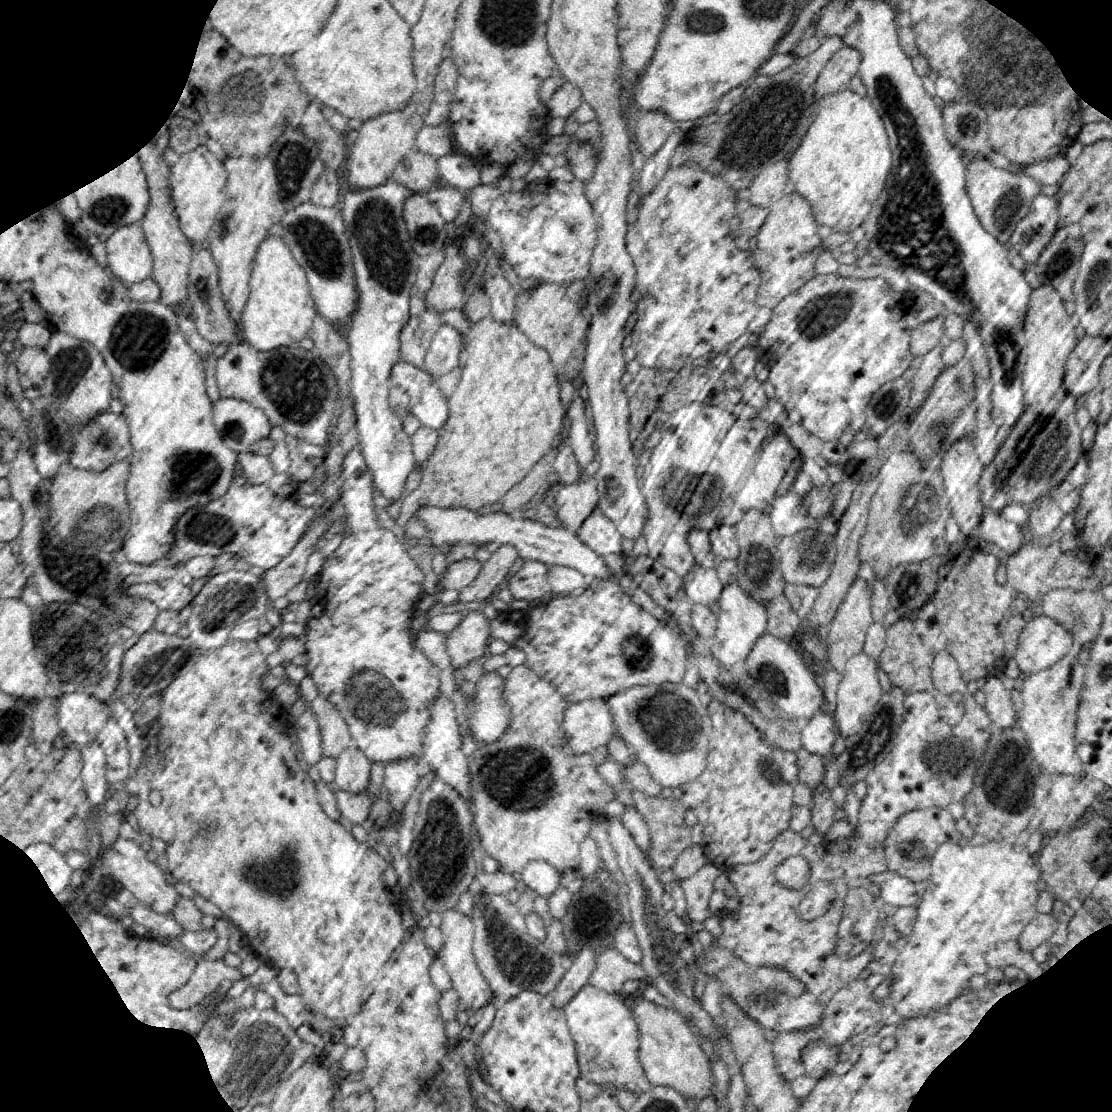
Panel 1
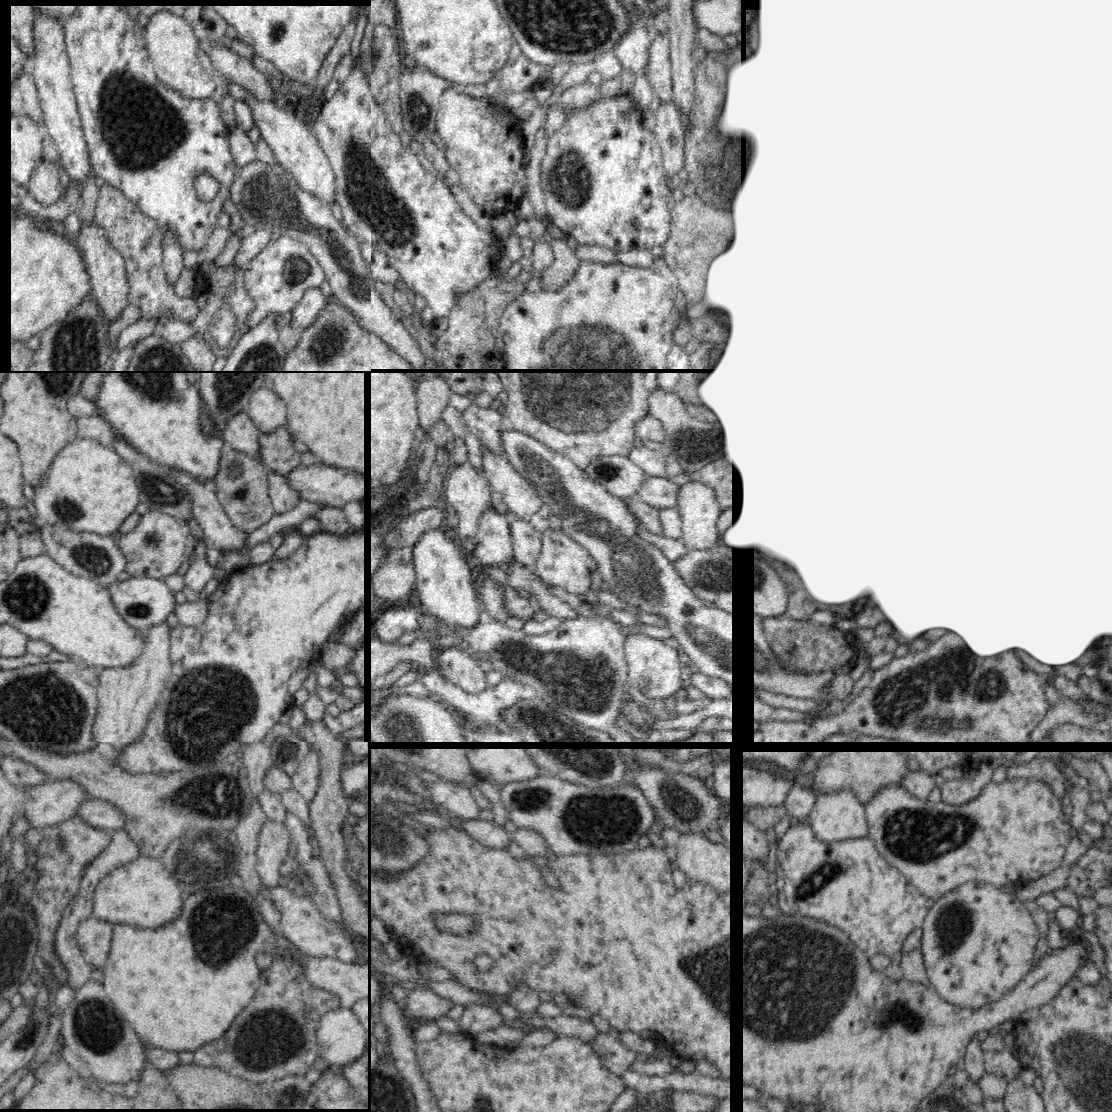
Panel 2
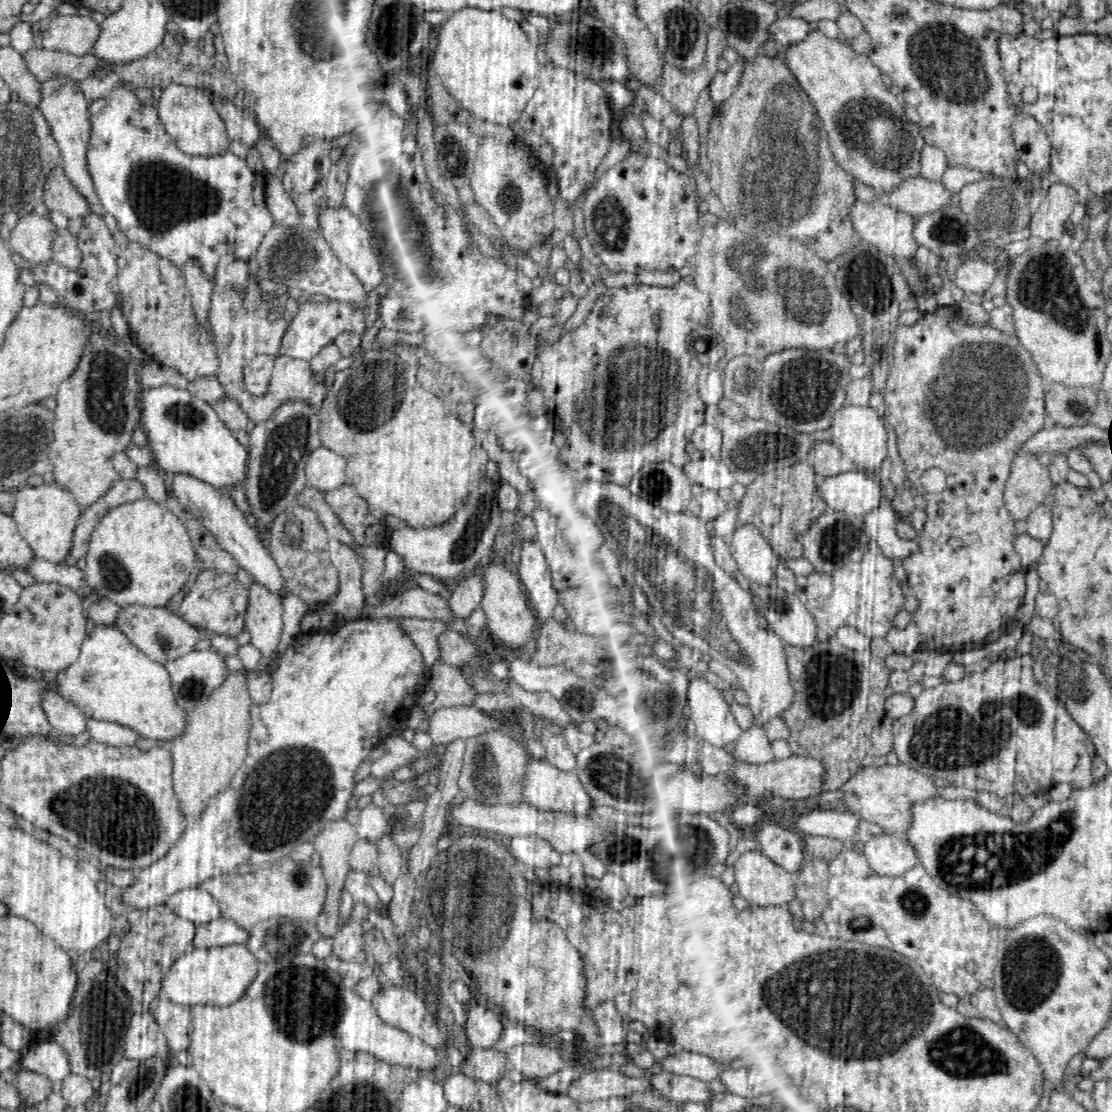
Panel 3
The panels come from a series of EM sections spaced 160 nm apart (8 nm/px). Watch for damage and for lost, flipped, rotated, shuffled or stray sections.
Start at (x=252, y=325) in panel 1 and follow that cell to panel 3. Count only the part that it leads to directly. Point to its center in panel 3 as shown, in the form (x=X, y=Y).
(x=141, y=554)

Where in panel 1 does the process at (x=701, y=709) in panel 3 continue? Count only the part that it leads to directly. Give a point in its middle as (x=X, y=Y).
(x=589, y=725)

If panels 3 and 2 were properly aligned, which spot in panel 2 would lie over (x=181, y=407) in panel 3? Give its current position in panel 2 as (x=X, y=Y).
(x=151, y=349)

